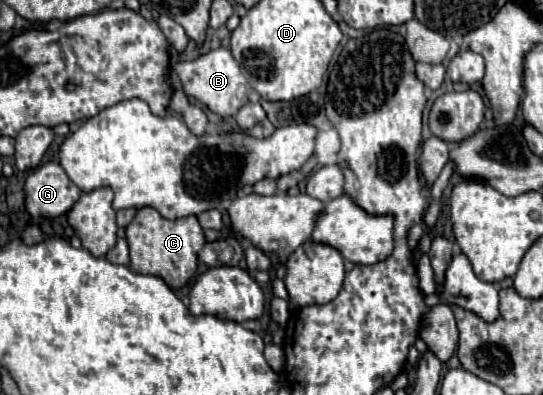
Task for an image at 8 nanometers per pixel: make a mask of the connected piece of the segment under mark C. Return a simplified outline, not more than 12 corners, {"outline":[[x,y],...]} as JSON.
{"outline":[[142,208],[126,228],[130,268],[174,290],[206,242],[196,216]]}

